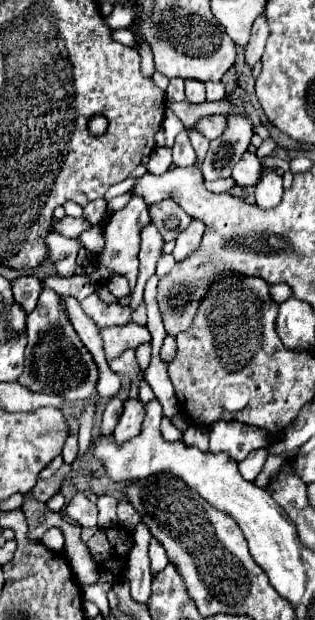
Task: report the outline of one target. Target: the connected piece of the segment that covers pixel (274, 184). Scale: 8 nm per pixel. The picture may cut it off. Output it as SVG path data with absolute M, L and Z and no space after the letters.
M270 170L256 184L256 204L262 210L268 210L280 202L282 192L284 192L282 190L282 176L278 176L274 170Z

